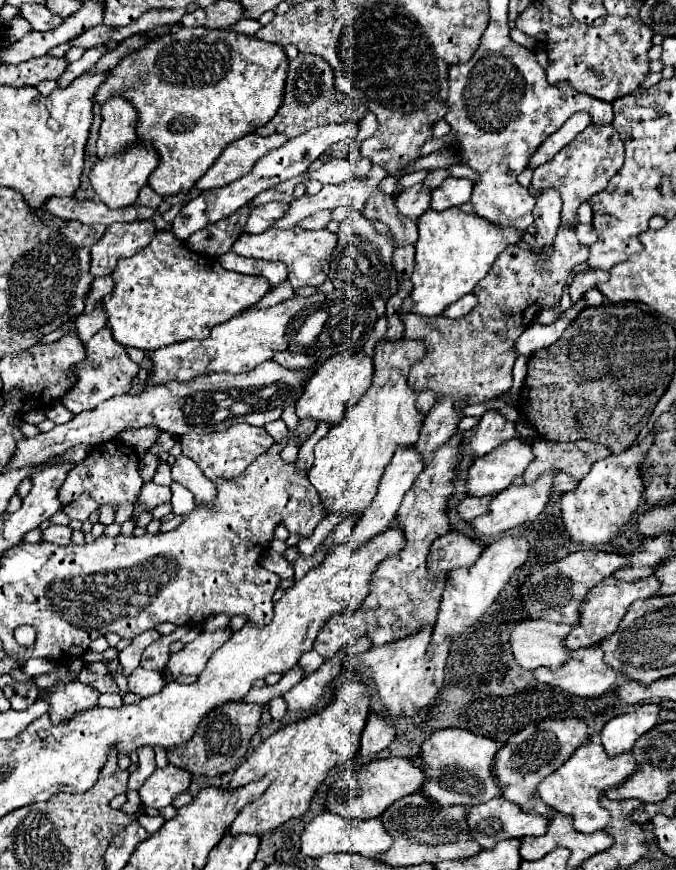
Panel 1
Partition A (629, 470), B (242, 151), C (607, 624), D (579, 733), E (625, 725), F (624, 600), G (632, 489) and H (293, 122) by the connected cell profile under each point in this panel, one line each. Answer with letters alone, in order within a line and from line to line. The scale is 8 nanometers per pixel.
A G
B
C F
D
E
H

